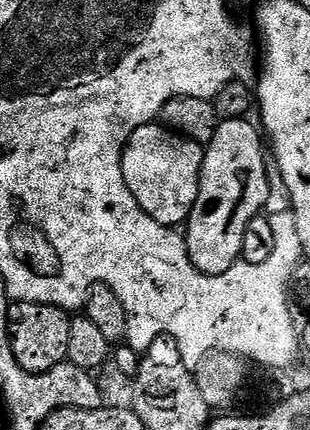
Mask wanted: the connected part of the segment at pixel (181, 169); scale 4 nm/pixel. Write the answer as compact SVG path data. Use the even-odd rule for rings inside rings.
M153 122L146 126L138 126L134 134L130 134L128 145L124 148L124 157L122 158L122 174L126 178L126 186L130 186L130 194L154 218L159 224L169 226L180 226L187 221L192 212L194 202L198 198L198 186L200 185L200 175L204 165L205 145L188 140L185 136L179 136L159 123Z

